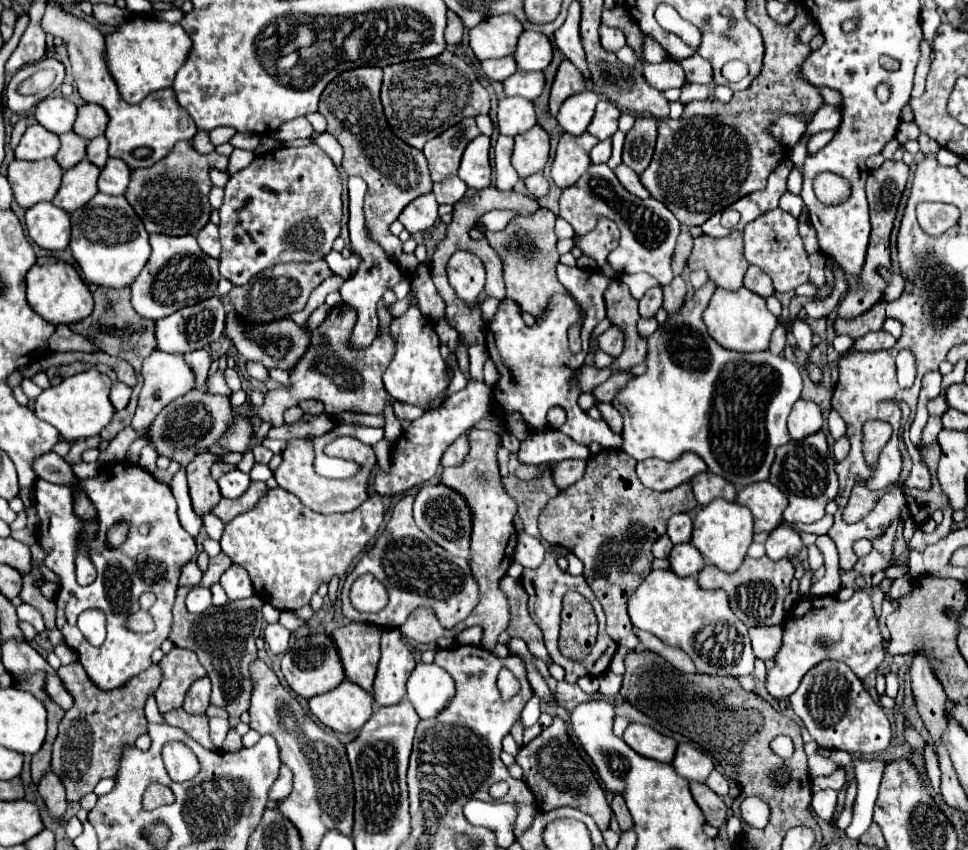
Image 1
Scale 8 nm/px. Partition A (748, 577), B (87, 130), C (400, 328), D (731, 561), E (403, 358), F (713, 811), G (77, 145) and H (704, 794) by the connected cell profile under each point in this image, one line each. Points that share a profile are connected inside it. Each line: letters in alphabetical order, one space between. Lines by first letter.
A
B
C E
D
F H
G

